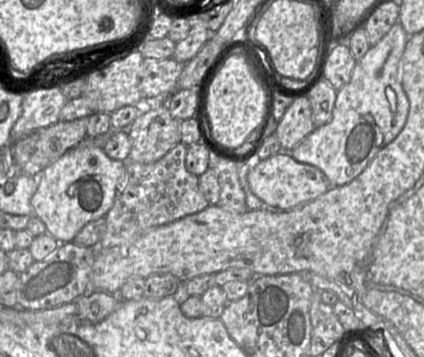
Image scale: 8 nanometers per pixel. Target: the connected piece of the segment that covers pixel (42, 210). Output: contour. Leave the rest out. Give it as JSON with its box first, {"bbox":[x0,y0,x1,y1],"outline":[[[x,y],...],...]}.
{"bbox":[31,145,125,243],"outline":[[[77,145],[48,165],[38,176],[38,188],[31,199],[33,215],[44,222],[46,233],[59,243],[72,242],[87,223],[107,215],[125,181],[125,162],[111,159],[103,148],[94,145]]]}

